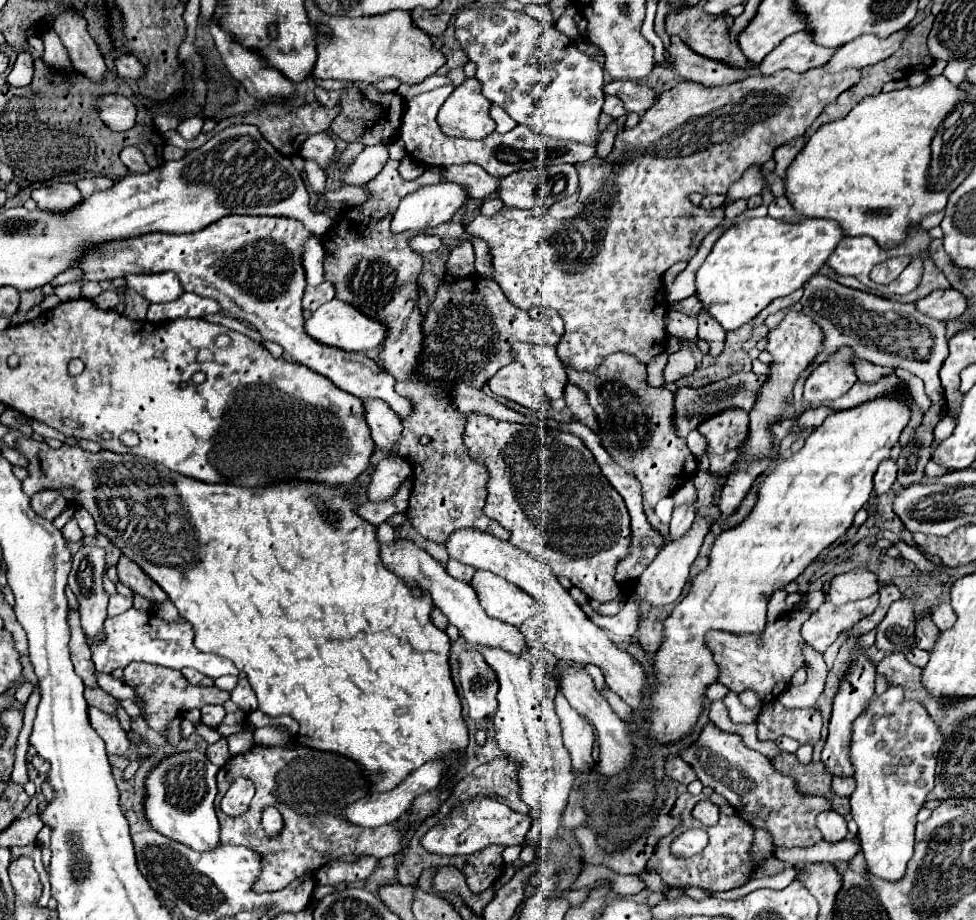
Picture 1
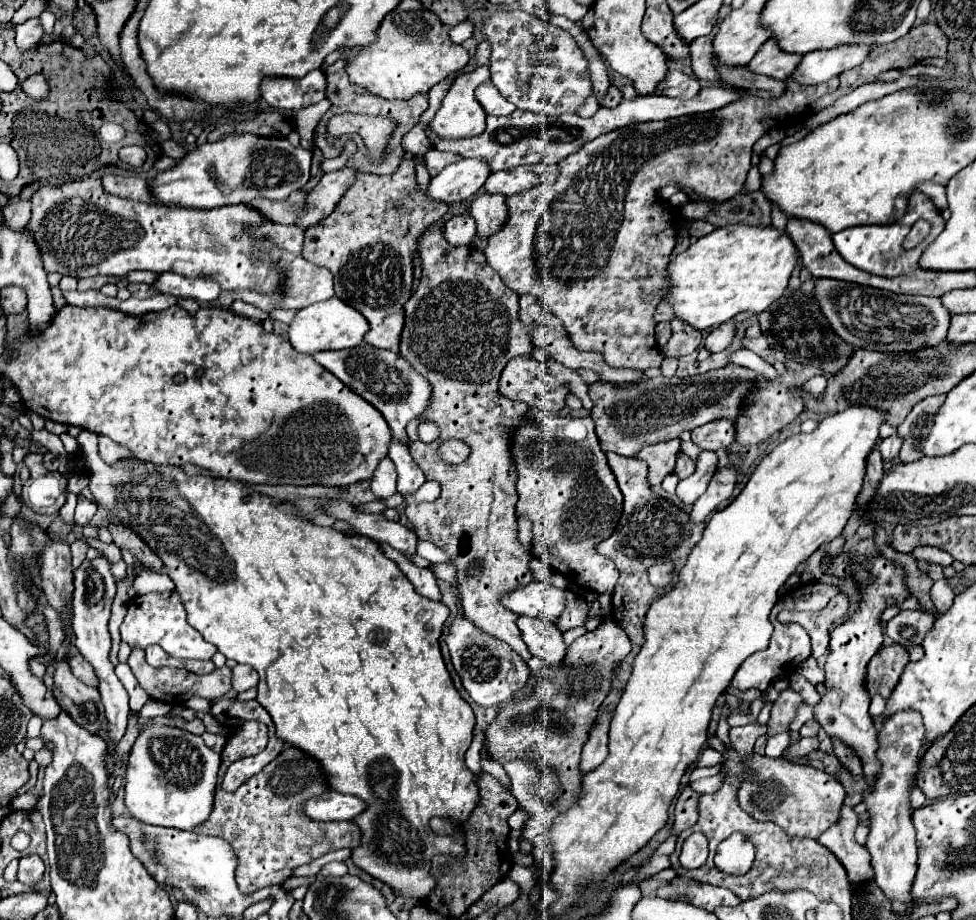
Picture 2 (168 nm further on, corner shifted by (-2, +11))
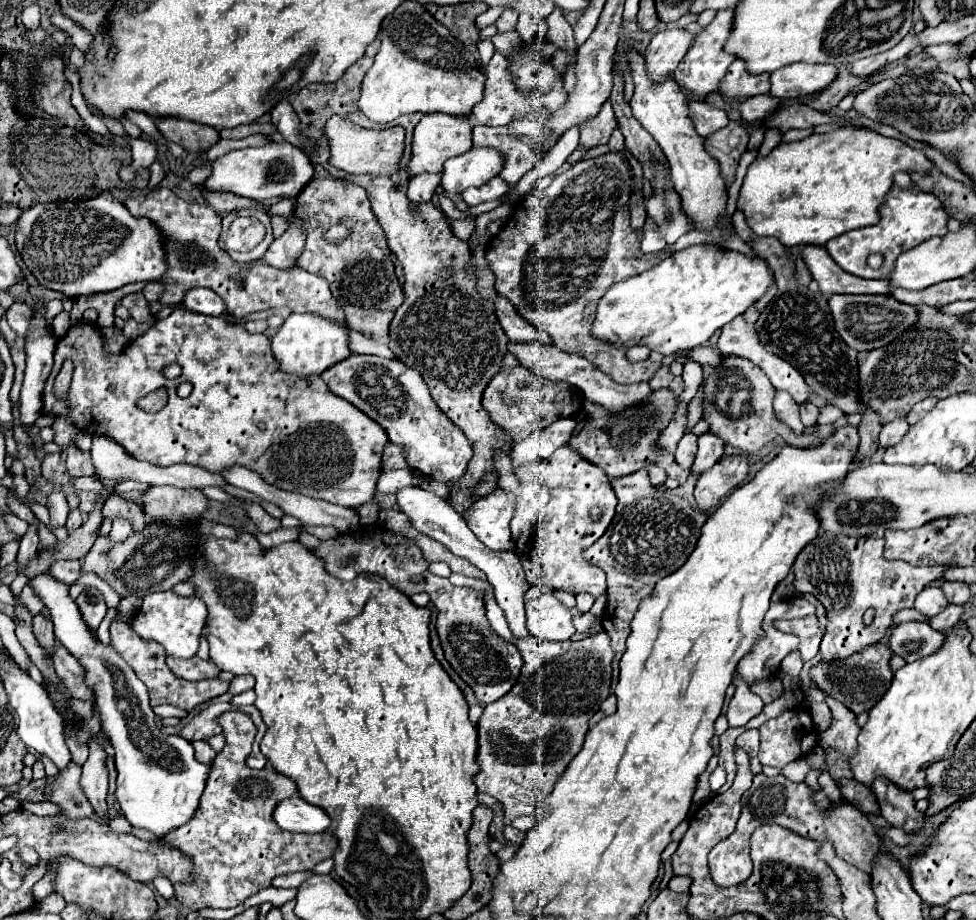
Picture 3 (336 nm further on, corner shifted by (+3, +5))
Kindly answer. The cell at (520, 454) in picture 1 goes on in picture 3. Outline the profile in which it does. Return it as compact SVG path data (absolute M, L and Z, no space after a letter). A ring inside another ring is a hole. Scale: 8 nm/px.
M565 445L557 449L555 455L551 455L549 459L519 467L517 477L521 481L539 479L551 493L551 501L545 515L545 527L543 523L539 525L539 539L531 553L527 555L527 561L523 563L523 571L527 575L529 585L561 589L571 595L579 593L591 593L593 597L603 595L607 591L605 571L587 563L583 559L583 551L605 533L613 519L613 505L617 505L617 497L613 495L607 475L599 467L589 465L589 461L581 459L577 451ZM591 505L605 505L605 515L599 521L589 519Z

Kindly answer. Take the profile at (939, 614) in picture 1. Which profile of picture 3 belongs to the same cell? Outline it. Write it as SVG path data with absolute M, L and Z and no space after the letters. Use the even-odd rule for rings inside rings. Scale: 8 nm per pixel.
M927 587L925 591L921 591L915 599L915 609L927 617L935 617L939 615L945 607L947 607L947 597L939 587Z

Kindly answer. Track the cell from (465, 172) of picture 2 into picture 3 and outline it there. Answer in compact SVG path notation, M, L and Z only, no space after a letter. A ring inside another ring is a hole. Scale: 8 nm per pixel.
M471 147L467 153L447 159L441 187L447 193L461 193L467 187L477 187L499 175L505 157L493 147Z

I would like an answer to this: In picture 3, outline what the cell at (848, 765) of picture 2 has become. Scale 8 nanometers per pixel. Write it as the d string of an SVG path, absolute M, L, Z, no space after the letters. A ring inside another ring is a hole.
M827 697L827 705L833 713L833 723L831 723L829 731L819 733L819 745L841 751L847 757L855 755L857 735L861 731L859 725L855 723L855 715L843 703L837 703L835 699Z

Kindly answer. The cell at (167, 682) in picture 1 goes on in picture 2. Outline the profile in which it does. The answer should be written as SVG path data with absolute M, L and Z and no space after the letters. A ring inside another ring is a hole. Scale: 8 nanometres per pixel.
M134 649L130 653L130 659L128 659L128 665L132 667L132 673L136 675L140 687L152 697L152 699L158 699L158 701L166 701L166 703L172 703L172 705L180 705L180 703L186 703L190 697L204 697L204 699L220 699L222 695L226 695L230 689L232 689L232 671L228 667L222 667L222 669L214 669L212 673L208 675L194 675L186 669L178 669L178 667L150 667L146 661L144 661L144 651L142 649Z

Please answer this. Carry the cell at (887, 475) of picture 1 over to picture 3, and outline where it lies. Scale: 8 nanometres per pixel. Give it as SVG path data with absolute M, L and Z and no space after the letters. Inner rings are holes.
M895 417L893 421L885 423L881 433L879 433L879 443L881 447L891 447L895 443L899 443L903 439L903 435L907 433L909 429L909 423L907 423L907 417Z

